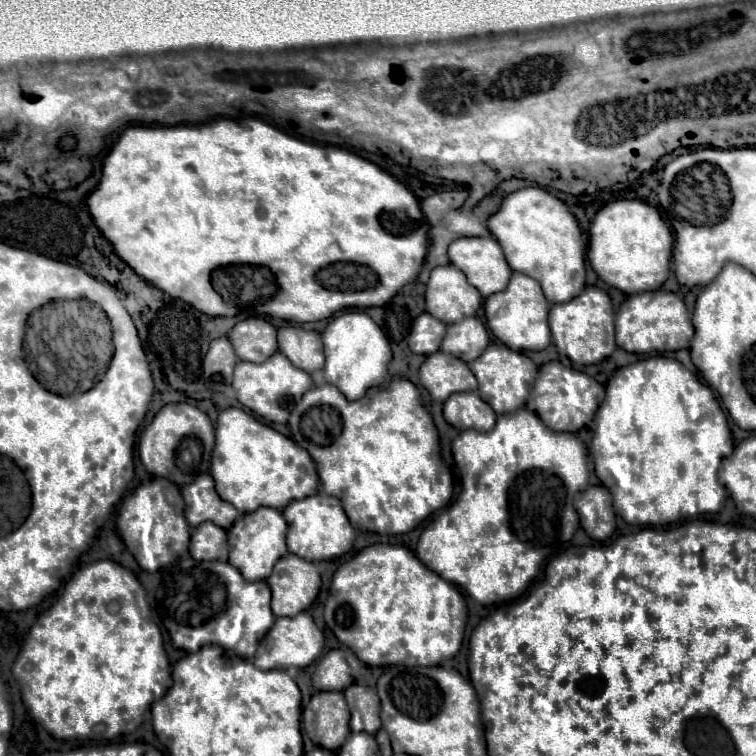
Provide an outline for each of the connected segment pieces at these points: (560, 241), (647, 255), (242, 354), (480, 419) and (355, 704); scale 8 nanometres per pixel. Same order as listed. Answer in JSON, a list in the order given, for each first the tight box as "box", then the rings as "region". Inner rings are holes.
[{"box":[489,186,585,304],"region":[[[539,186],[509,194],[499,212],[489,218],[489,232],[499,240],[511,270],[535,278],[551,304],[567,302],[585,288],[585,258],[579,224],[563,202]]]},{"box":[587,200,673,292],"region":[[[615,200],[601,208],[589,228],[587,258],[603,282],[625,292],[659,290],[669,276],[673,234],[659,212],[641,200]]]},{"box":[229,318,277,362],"region":[[[247,318],[233,326],[229,340],[241,360],[263,362],[277,352],[277,330],[263,318]]]},{"box":[443,392,495,432],"region":[[[471,392],[451,394],[443,406],[443,416],[457,430],[473,428],[479,432],[487,432],[495,426],[493,408]]]},{"box":[344,683,381,734],"region":[[[353,683],[344,691],[350,710],[350,728],[353,732],[375,734],[381,728],[380,701],[369,686]]]}]

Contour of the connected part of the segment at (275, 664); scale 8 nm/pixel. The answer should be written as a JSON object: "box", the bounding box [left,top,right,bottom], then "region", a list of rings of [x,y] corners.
{"box":[253,612,325,670],"region":[[[301,612],[295,618],[277,618],[273,628],[269,630],[269,634],[263,638],[253,664],[259,670],[273,670],[273,668],[289,668],[289,666],[297,666],[297,668],[305,668],[311,662],[314,662],[322,655],[325,644],[323,632],[315,626],[313,618],[309,612]]]}

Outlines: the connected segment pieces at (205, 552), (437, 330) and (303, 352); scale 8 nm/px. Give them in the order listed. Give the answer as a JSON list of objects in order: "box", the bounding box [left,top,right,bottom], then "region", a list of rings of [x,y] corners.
[{"box":[191,522,227,562],"region":[[[211,522],[199,524],[191,534],[191,556],[199,562],[221,560],[227,548],[227,532]]]},{"box":[409,314,445,354],"region":[[[421,314],[409,334],[409,348],[415,354],[433,354],[439,350],[445,336],[445,324],[435,320],[431,314]]]},{"box":[279,328,323,374],"region":[[[279,328],[279,352],[283,352],[297,368],[313,374],[323,368],[323,344],[319,334],[299,328]]]}]

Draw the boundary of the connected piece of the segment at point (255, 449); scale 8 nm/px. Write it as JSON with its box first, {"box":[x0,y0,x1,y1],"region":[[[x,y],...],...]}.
{"box":[211,408,319,512],"region":[[[227,408],[219,412],[215,438],[211,456],[215,490],[239,512],[255,512],[261,506],[283,510],[291,500],[303,500],[303,496],[313,496],[319,490],[319,476],[309,452],[245,410]]]}

